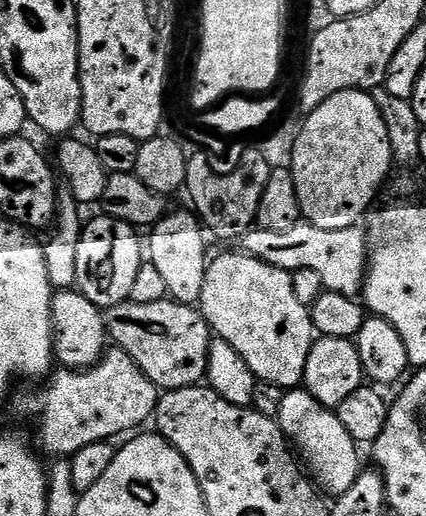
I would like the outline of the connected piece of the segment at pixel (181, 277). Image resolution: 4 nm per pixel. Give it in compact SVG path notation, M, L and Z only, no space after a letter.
M187 209L165 213L164 217L151 227L149 238L146 238L146 258L154 264L162 276L163 283L168 289L168 298L173 302L181 302L183 306L190 306L200 301L202 280L208 271L210 253L204 243L205 231L199 218Z

